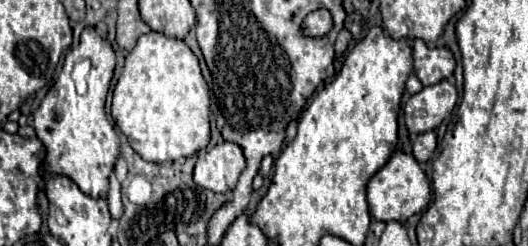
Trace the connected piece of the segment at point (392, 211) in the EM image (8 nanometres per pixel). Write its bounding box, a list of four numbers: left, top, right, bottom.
[367,151,431,223]

